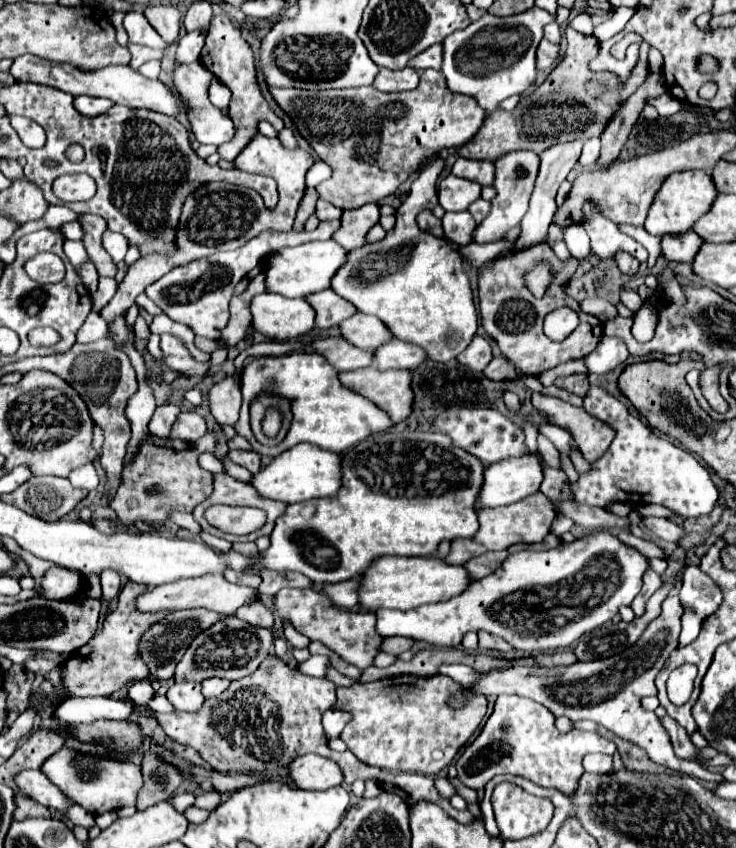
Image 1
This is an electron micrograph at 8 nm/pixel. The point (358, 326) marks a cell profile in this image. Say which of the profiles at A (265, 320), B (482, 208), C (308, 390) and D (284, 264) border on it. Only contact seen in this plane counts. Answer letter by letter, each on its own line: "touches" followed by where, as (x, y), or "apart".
A: apart
B: apart
C: apart
D: apart

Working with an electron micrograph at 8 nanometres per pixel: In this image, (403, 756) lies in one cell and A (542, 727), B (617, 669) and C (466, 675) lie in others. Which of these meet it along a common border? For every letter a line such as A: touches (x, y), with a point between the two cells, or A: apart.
A: touches (460, 752)
B: touches (478, 694)
C: touches (451, 678)

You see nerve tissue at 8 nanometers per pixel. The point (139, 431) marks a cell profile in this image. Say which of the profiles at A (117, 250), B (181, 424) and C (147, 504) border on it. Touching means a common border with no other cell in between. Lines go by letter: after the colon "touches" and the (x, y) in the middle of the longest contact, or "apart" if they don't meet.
A: apart
B: apart
C: touches (137, 450)

